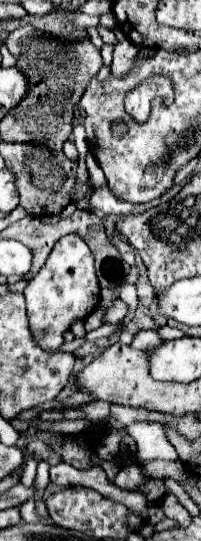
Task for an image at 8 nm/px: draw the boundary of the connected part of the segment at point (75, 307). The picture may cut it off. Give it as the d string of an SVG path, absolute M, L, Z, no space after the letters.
M72 234L60 238L40 272L24 288L24 298L32 338L44 348L44 352L60 352L64 334L78 320L86 320L100 302L100 284L94 270L94 258L86 242Z

